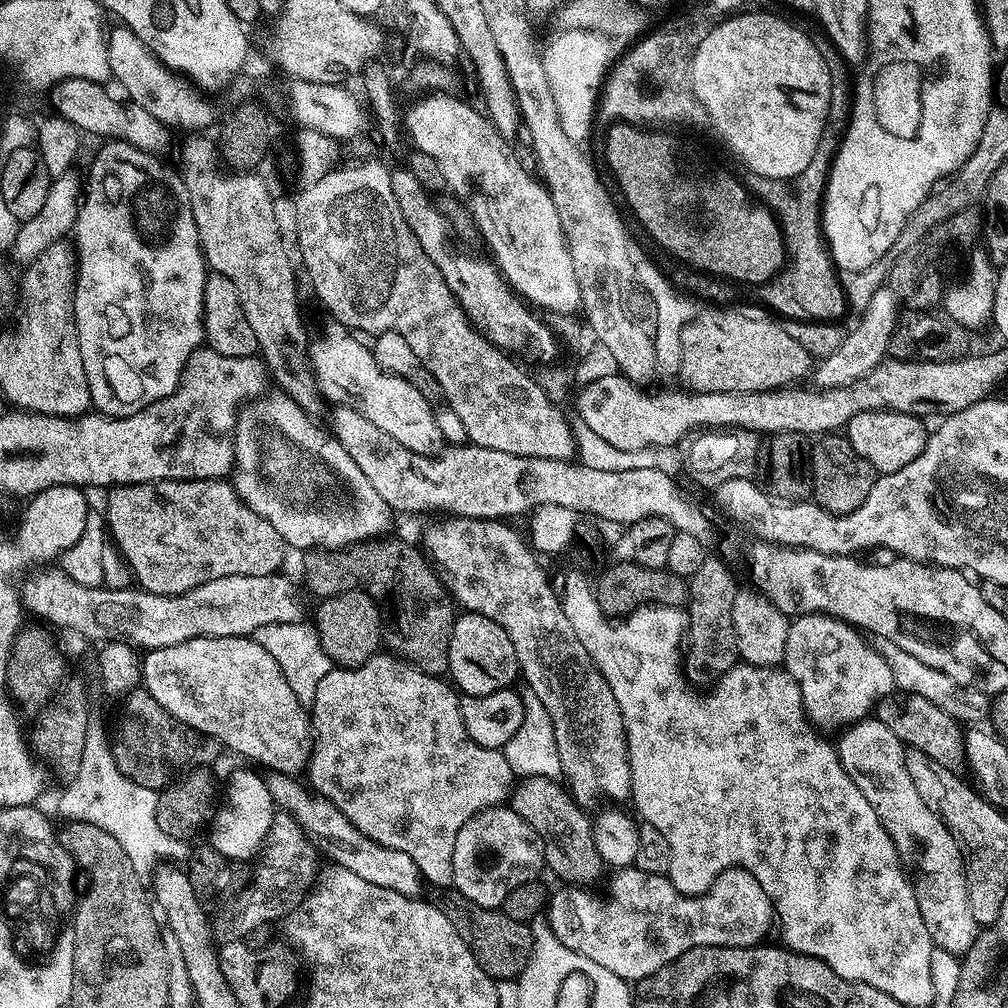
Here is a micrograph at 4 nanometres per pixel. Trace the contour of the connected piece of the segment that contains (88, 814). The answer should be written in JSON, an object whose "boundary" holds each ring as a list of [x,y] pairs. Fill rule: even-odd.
{"boundary":[[[86,742],[82,753],[79,778],[69,783],[59,802],[61,814],[67,821],[98,826],[126,850],[130,862],[138,870],[151,869],[161,859],[158,850],[180,848],[187,851],[187,843],[165,833],[157,822],[157,802],[159,795],[152,788],[139,786],[126,778],[114,762],[111,749],[106,742]],[[153,863],[153,864],[152,864]],[[152,864],[152,865],[151,865]]]}

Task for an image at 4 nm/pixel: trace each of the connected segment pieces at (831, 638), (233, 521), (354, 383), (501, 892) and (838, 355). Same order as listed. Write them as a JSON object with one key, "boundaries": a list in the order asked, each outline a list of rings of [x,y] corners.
{"boundaries":[[[[798,616],[789,623],[783,667],[798,682],[804,714],[817,729],[844,730],[865,719],[884,697],[893,695],[895,682],[890,668],[863,638],[852,625],[835,616]]],[[[227,479],[155,480],[153,484],[125,484],[113,487],[109,491],[107,504],[107,525],[110,527],[111,535],[118,545],[121,555],[132,566],[140,564],[141,570],[145,572],[145,582],[143,581],[143,583],[149,589],[162,590],[165,596],[177,596],[183,592],[189,592],[206,582],[210,582],[214,578],[226,578],[227,576],[270,576],[279,573],[283,569],[280,567],[284,564],[284,551],[286,551],[284,539],[280,537],[278,530],[274,530],[274,526],[270,522],[266,522],[266,518],[254,514],[254,510],[250,510],[250,506],[246,506],[244,499],[237,494],[236,489],[232,487]]],[[[340,326],[333,329],[333,332],[326,333],[321,340],[313,339],[310,344],[310,363],[315,372],[316,383],[319,385],[319,395],[324,400],[333,400],[333,405],[353,408],[356,412],[360,412],[370,422],[374,422],[378,430],[386,430],[386,434],[390,434],[396,442],[402,442],[408,450],[433,458],[439,456],[446,447],[446,441],[436,421],[434,404],[419,392],[421,389],[417,385],[377,366],[371,347],[367,343],[355,340],[360,338],[351,331]]],[[[512,807],[487,808],[474,814],[474,818],[470,818],[466,826],[458,830],[458,838],[454,838],[454,874],[451,887],[478,906],[500,908],[506,894],[510,894],[514,886],[522,886],[522,882],[537,879],[541,875],[540,871],[543,873],[545,868],[542,837]]],[[[890,286],[880,288],[870,298],[870,305],[859,315],[858,324],[847,333],[846,338],[835,354],[821,361],[816,368],[815,383],[823,388],[837,388],[864,377],[883,361],[891,349],[892,335],[900,316],[898,296]]]]}

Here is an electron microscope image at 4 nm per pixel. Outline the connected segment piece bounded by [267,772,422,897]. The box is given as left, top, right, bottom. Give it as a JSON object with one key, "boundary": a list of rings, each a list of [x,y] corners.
{"boundary":[[[272,772],[267,777],[267,781],[275,807],[292,815],[309,837],[317,841],[329,840],[332,844],[341,844],[344,847],[340,852],[339,863],[346,870],[354,870],[358,878],[366,878],[366,882],[374,882],[374,886],[398,890],[399,893],[407,896],[419,897],[421,895],[422,877],[414,858],[410,858],[410,854],[402,854],[402,850],[387,848],[370,839],[348,820],[346,814],[336,804],[325,796],[313,794],[303,783],[300,785],[296,776]]]}

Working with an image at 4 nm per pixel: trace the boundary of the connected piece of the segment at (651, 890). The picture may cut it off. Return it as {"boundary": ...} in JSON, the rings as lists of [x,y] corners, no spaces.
{"boundary":[[[635,866],[623,869],[624,896],[617,900],[599,900],[584,886],[560,886],[551,893],[546,909],[547,921],[552,925],[552,933],[570,950],[590,958],[593,966],[606,966],[610,974],[635,982],[645,980],[650,974],[662,970],[691,948],[702,946],[722,946],[723,948],[755,948],[763,945],[768,931],[774,928],[772,899],[762,890],[758,878],[745,868],[727,868],[707,892],[701,896],[687,896],[679,892],[668,881],[667,876],[646,874]]]}

